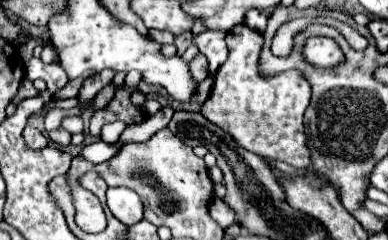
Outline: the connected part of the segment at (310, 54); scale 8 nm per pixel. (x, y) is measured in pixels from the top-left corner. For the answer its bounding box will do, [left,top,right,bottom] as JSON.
[304,38,342,66]

